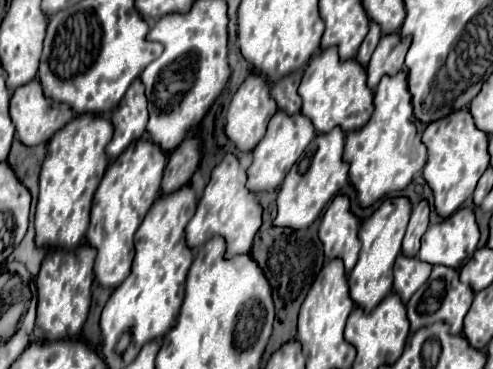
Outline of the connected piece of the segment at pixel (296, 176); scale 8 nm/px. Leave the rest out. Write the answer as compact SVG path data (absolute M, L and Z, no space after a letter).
M334 129L326 135L316 135L316 139L308 145L302 157L286 175L280 191L278 191L278 217L274 219L276 227L288 229L308 229L324 211L324 207L340 193L340 189L348 183L348 165L342 161L344 153L344 133L342 129Z

